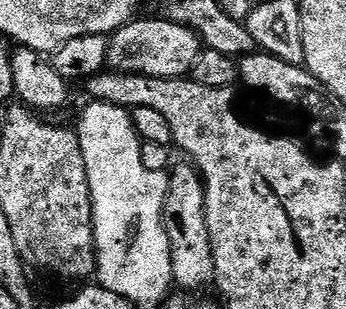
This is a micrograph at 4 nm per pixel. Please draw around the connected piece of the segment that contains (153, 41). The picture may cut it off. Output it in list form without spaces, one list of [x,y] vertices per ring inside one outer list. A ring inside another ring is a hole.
[[[137,17],[108,38],[109,71],[118,74],[141,74],[155,78],[182,78],[192,73],[194,60],[198,60],[202,43],[198,35],[182,24],[170,19]]]

